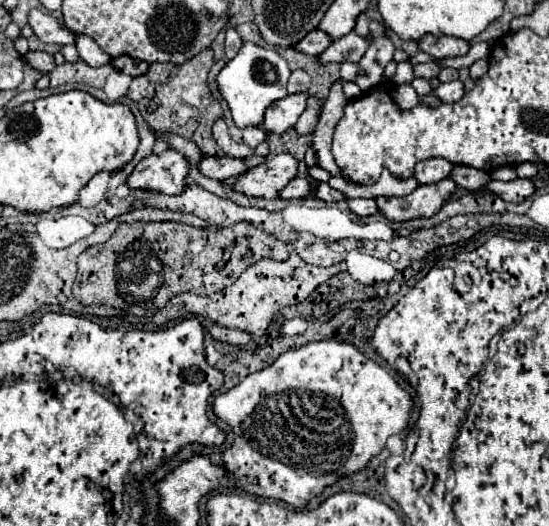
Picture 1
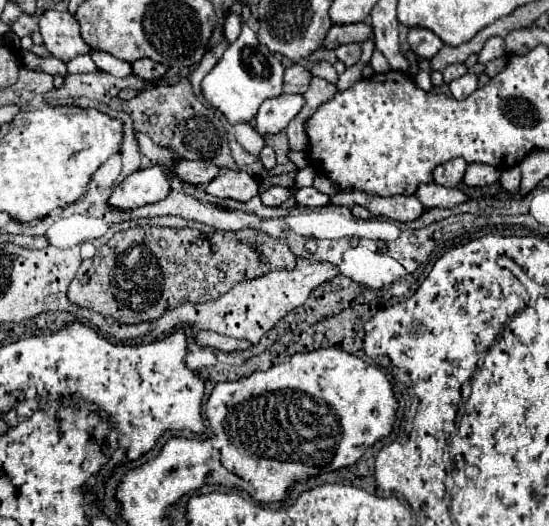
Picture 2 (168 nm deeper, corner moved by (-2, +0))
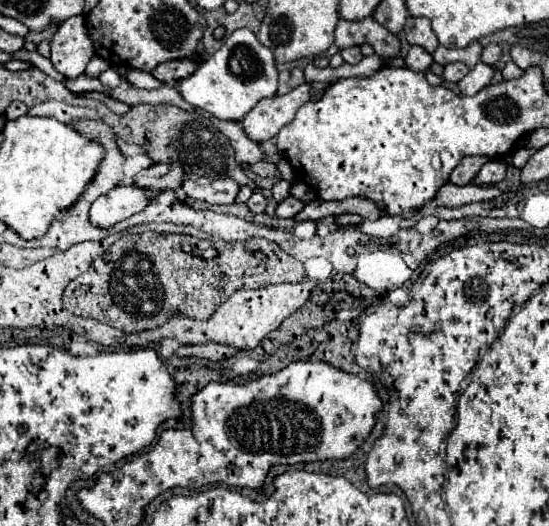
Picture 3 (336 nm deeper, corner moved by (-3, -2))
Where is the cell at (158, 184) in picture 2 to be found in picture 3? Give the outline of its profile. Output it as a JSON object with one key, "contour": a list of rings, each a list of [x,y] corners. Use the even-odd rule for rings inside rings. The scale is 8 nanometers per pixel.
{"contour":[[[117,185],[109,193],[101,195],[89,209],[89,221],[95,227],[109,229],[115,223],[145,209],[149,199],[145,191],[133,185]]]}

